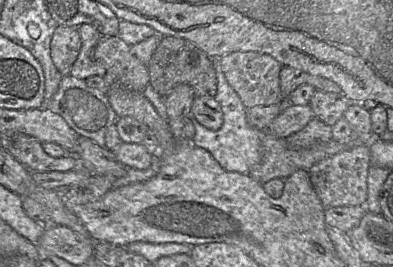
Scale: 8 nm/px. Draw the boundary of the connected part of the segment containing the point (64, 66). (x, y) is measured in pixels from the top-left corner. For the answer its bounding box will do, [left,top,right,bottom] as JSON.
[50,26,81,76]

